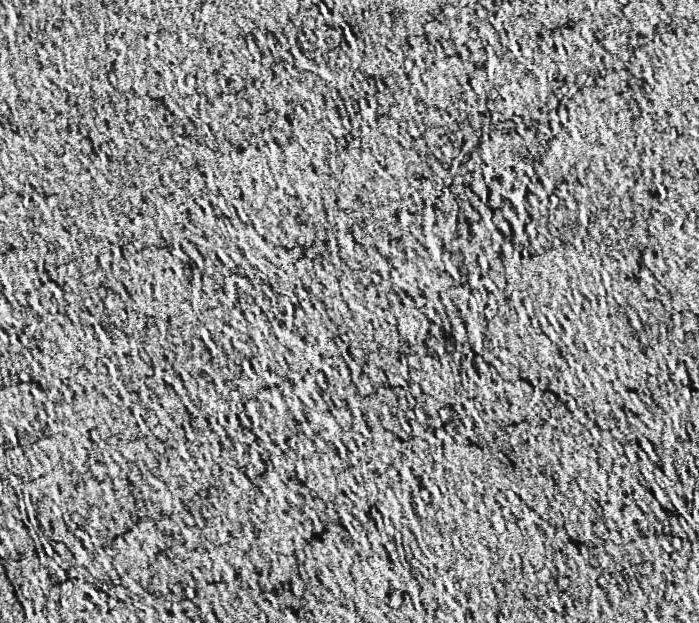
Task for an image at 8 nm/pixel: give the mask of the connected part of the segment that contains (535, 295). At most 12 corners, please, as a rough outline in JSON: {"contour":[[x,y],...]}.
{"contour":[[485,250],[471,350],[541,392],[667,368],[665,298],[611,264]]}

